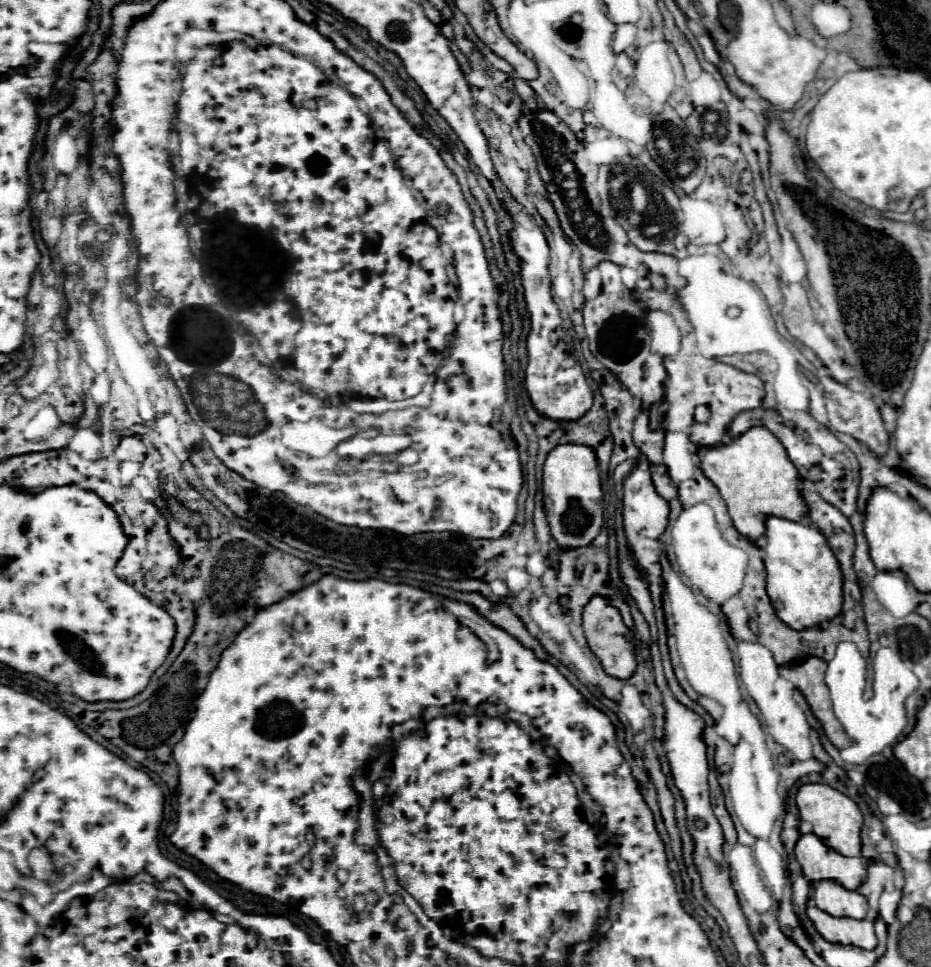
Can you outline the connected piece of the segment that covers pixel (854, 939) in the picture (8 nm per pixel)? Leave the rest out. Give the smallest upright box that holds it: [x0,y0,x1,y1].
[808,906,878,950]

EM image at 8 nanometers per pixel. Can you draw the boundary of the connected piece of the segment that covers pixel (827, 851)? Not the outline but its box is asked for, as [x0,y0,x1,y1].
[794,834,866,890]

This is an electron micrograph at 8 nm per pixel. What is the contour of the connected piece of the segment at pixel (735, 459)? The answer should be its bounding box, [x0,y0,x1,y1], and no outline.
[702,426,808,540]

